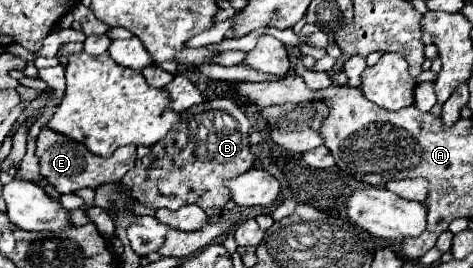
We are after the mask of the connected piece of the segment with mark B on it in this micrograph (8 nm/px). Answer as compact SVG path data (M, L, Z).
M215 98L191 106L179 124L145 158L139 158L121 182L131 188L135 200L153 210L177 210L187 204L223 206L229 200L225 182L247 172L255 160L249 148L249 118L231 98Z

